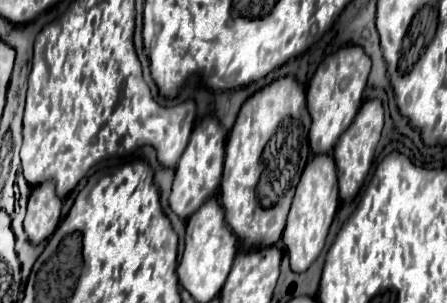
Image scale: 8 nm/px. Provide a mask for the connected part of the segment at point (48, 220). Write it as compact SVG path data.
M53 182L33 188L25 216L25 234L33 246L45 242L55 232L61 218L61 206L63 202L55 192Z

